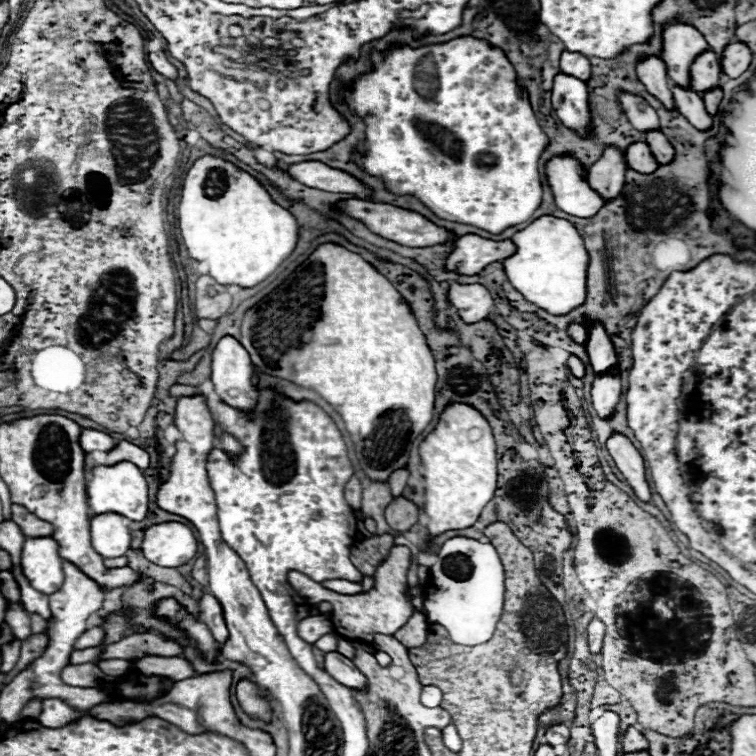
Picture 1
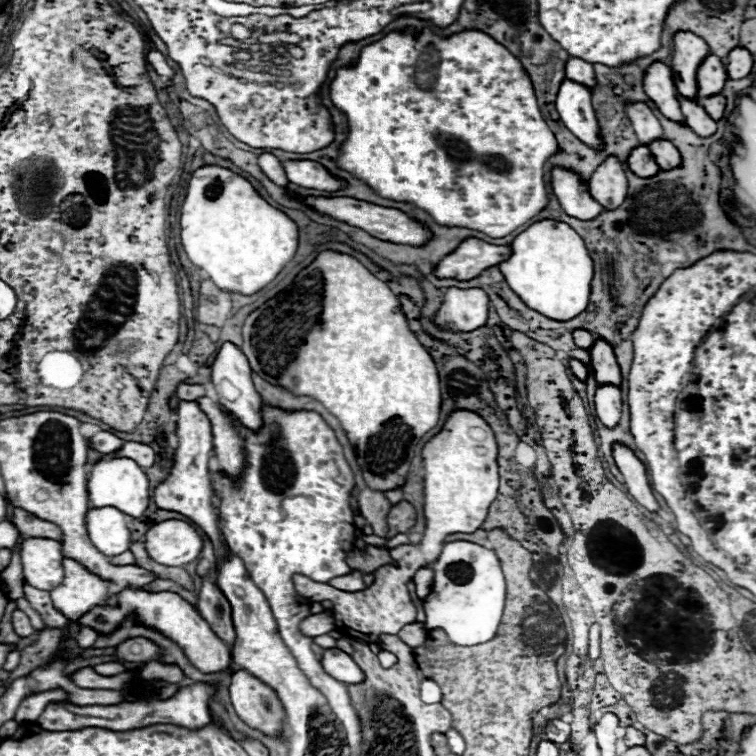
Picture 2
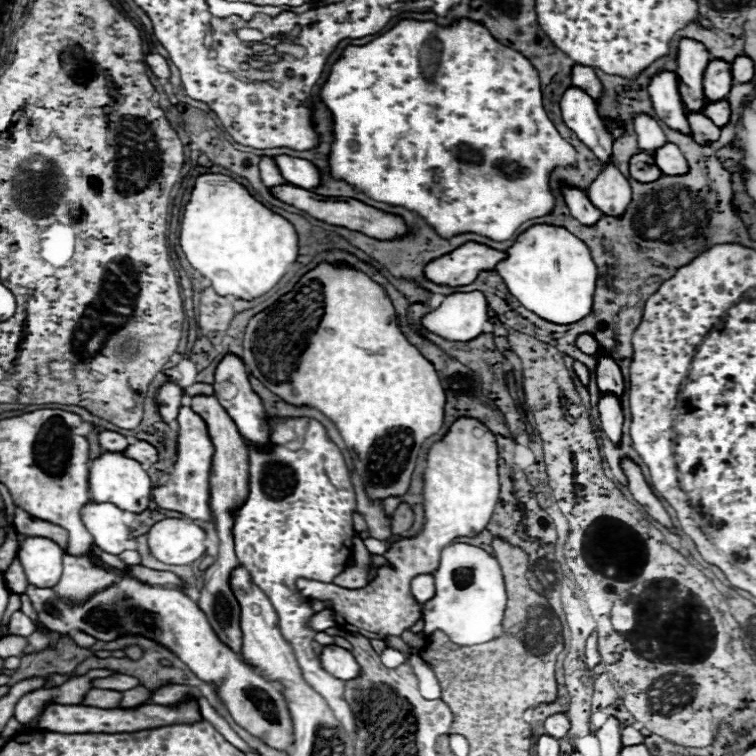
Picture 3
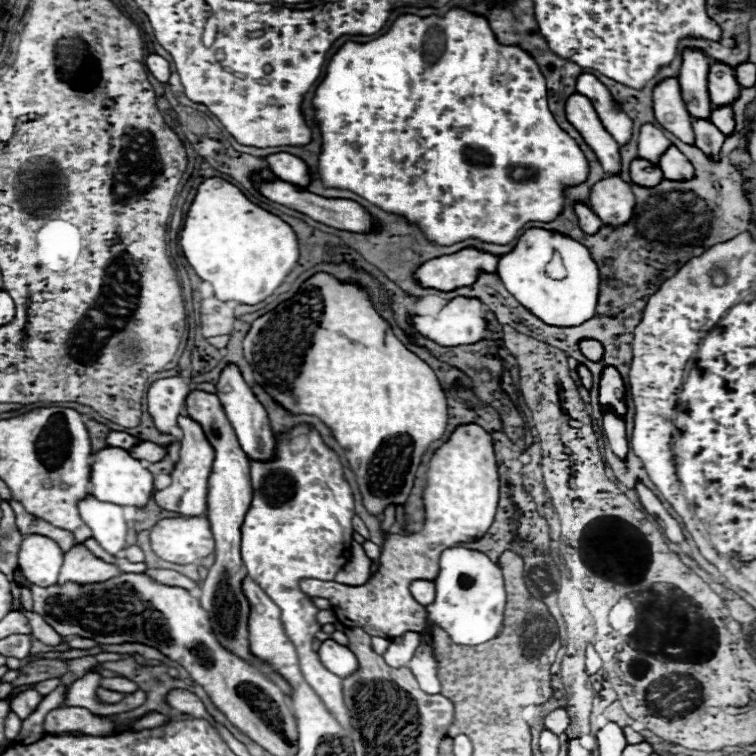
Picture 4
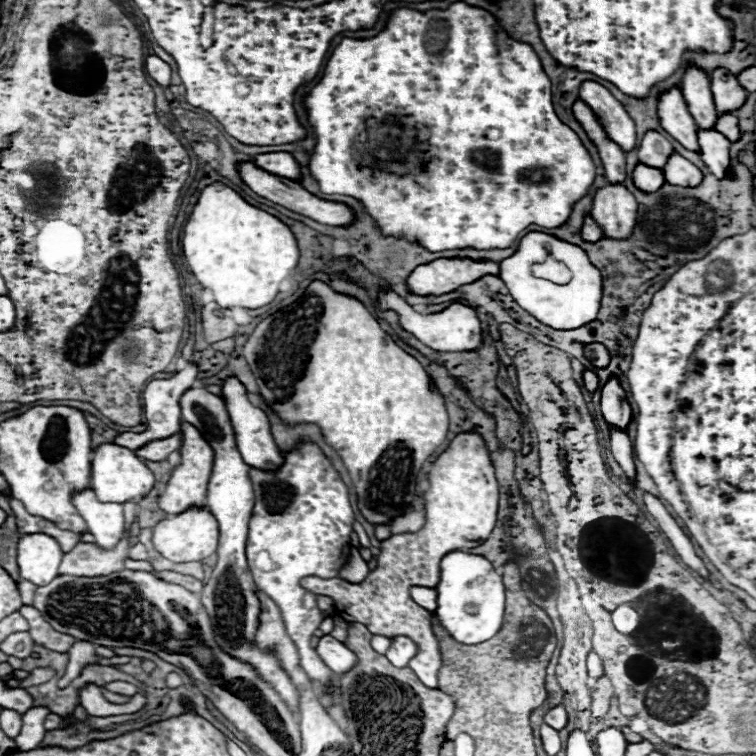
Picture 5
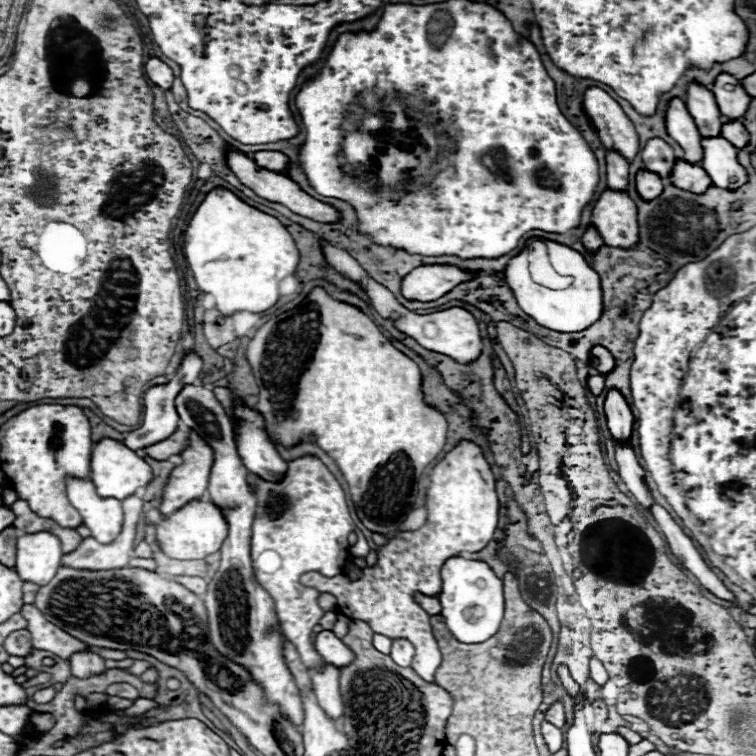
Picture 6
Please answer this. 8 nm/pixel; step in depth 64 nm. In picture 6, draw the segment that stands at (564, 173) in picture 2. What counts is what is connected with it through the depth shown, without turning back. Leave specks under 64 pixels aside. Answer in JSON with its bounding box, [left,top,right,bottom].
[582,224,604,250]

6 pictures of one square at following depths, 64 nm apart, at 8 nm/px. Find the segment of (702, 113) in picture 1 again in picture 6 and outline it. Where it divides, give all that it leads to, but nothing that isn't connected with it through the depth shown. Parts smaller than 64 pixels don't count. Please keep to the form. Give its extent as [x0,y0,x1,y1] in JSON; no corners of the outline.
[700,138,746,188]

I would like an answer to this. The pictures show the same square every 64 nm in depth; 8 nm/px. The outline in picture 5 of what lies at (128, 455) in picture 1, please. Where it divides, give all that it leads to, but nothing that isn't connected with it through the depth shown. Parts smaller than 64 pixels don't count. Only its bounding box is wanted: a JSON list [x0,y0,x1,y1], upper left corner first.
[134,434,182,462]

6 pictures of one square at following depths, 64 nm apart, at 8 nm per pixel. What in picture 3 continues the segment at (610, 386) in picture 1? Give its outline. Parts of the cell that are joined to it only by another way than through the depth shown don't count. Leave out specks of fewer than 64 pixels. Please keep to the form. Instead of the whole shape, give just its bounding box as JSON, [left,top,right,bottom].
[598,394,622,444]

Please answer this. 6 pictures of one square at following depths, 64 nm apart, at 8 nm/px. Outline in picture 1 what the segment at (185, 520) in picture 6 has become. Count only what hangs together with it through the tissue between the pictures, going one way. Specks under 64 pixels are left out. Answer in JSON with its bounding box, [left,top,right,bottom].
[142,522,198,568]

